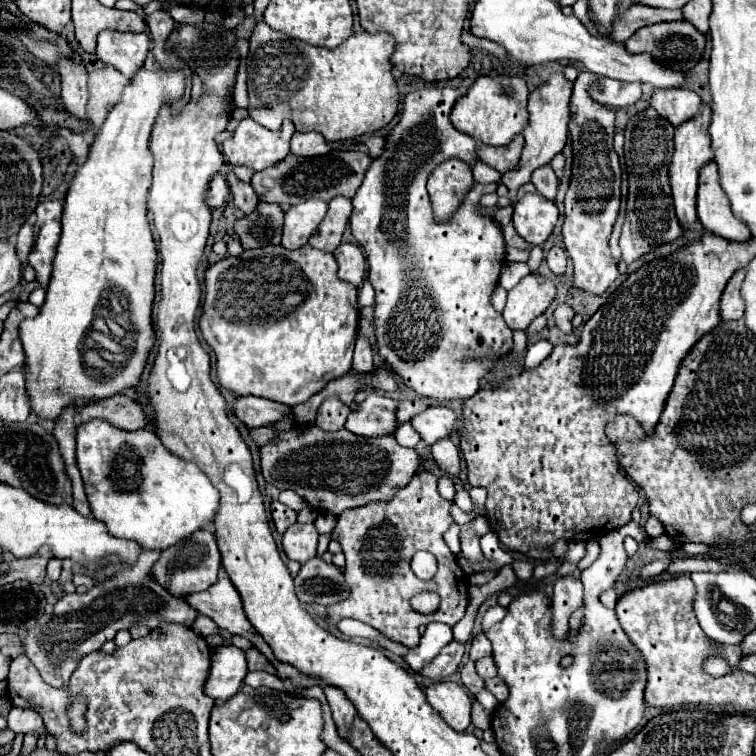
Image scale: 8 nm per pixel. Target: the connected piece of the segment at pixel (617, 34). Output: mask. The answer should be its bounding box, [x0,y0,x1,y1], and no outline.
[589,5,681,43]

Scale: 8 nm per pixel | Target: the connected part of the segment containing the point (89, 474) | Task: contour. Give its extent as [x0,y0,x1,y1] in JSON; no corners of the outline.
[77,419,219,551]

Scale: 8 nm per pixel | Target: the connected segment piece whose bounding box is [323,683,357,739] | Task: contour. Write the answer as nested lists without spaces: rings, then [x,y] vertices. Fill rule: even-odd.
[[[323,685],[323,691],[325,691],[325,697],[331,705],[331,711],[333,711],[333,721],[337,725],[337,731],[343,739],[347,739],[349,735],[349,729],[351,729],[351,723],[353,723],[353,717],[355,717],[355,707],[353,703],[349,701],[347,695],[343,695],[341,689],[333,687],[333,685]]]

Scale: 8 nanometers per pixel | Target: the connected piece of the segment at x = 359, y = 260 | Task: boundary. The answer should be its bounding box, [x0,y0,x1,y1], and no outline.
[333,243,365,287]

